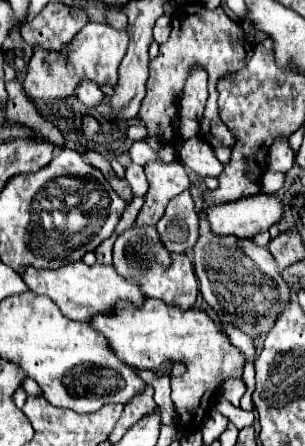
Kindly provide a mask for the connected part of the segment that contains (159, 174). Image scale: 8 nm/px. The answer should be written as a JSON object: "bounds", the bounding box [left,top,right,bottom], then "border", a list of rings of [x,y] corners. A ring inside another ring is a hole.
{"bounds":[137,159,190,225],"border":[[[179,159],[169,165],[149,163],[145,165],[145,175],[149,179],[149,193],[145,195],[145,207],[137,217],[137,225],[157,225],[167,203],[183,193],[190,186],[190,181]]]}

